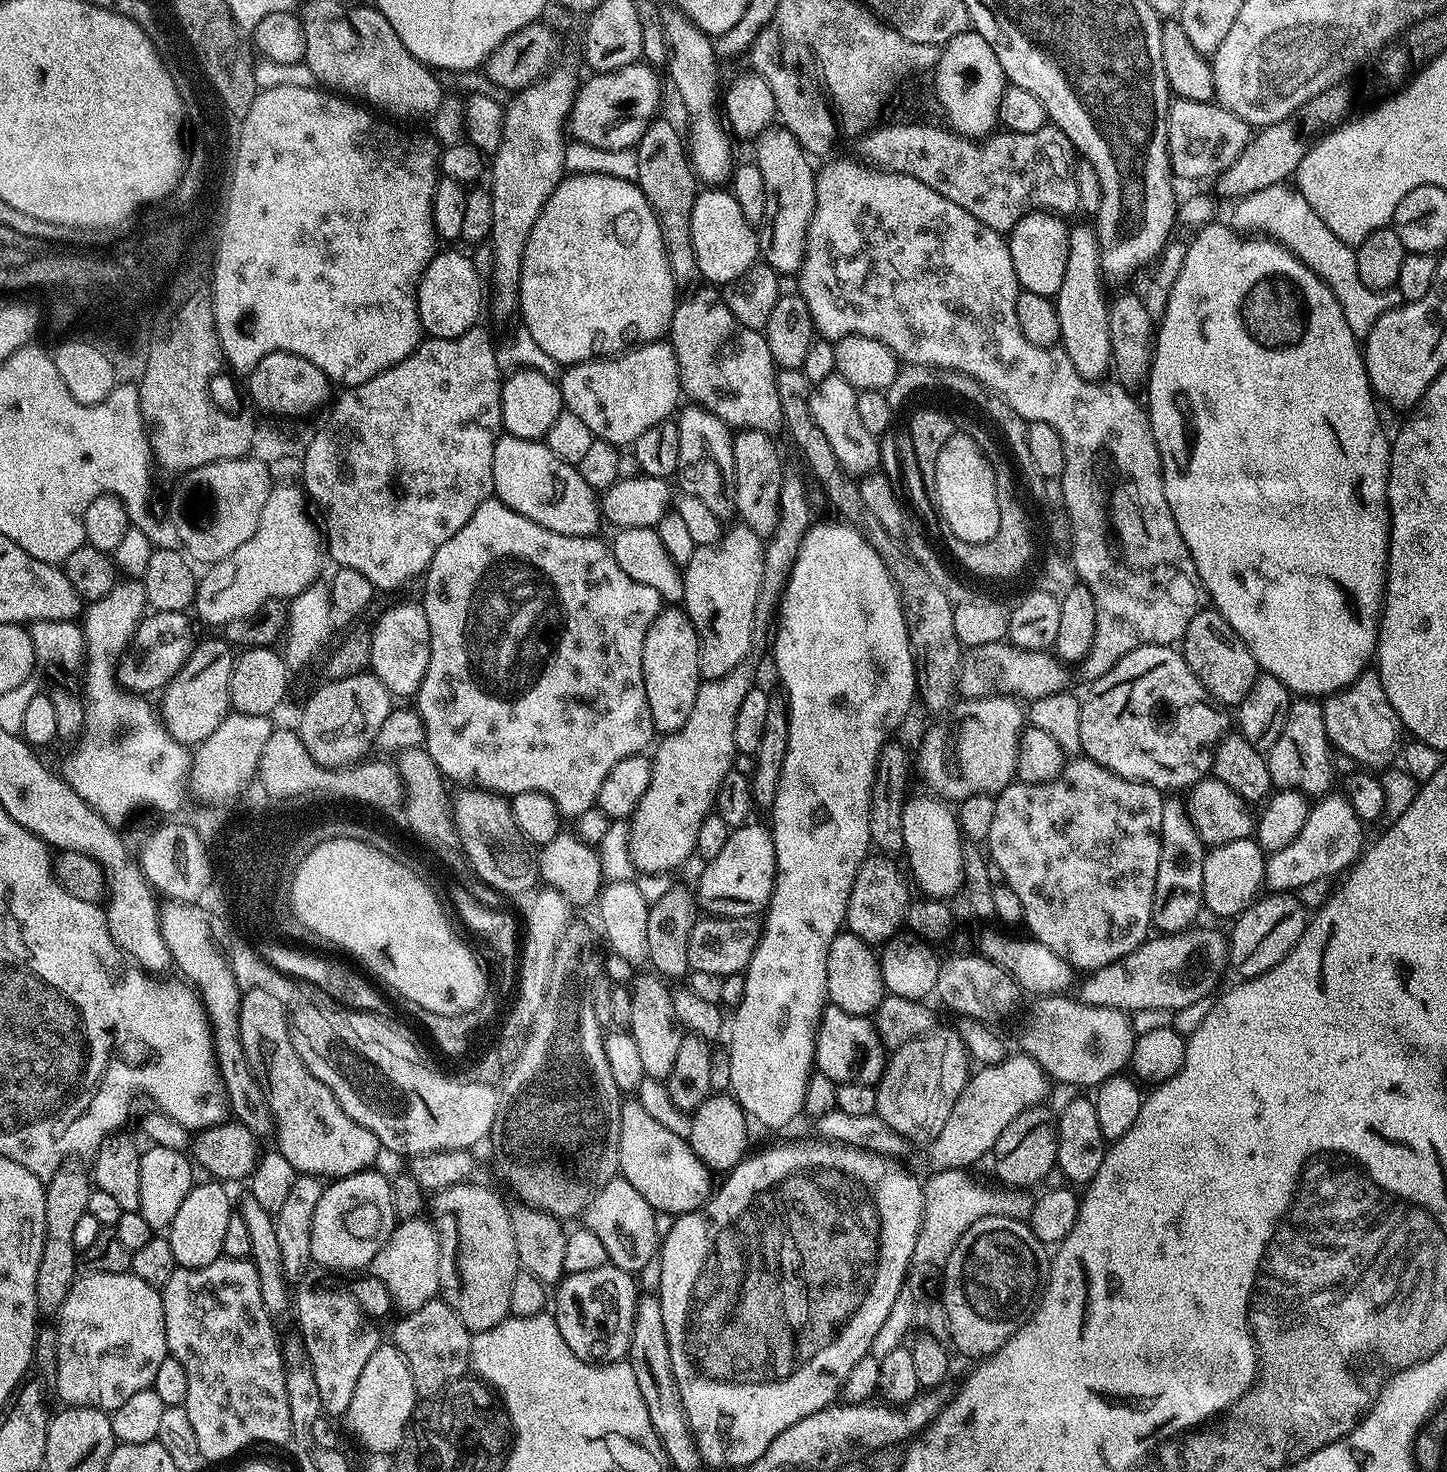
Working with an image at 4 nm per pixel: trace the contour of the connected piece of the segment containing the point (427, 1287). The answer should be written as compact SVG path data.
M425 1218L401 1219L392 1237L385 1242L382 1250L372 1259L370 1272L384 1283L392 1300L407 1314L422 1310L426 1302L437 1299L440 1293L440 1236L436 1228Z

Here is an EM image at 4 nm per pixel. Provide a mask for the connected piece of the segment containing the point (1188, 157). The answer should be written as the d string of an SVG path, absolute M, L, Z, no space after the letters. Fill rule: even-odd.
M1173 99L1168 105L1168 163L1172 165L1173 177L1184 180L1215 178L1242 154L1250 139L1250 126L1238 114L1216 102L1207 100Z

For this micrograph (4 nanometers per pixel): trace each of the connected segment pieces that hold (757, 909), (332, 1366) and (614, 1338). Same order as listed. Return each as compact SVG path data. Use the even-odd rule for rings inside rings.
M749 822L739 828L733 828L728 833L728 841L719 851L718 856L707 861L700 872L700 881L694 885L694 895L697 905L704 908L709 917L722 916L726 919L742 918L743 916L759 917L767 909L768 899L772 897L772 887L776 884L776 851L772 841L772 833L767 829L760 830L754 822Z
M304 1280L294 1288L294 1320L300 1326L298 1335L302 1341L302 1352L308 1360L307 1367L313 1372L318 1384L321 1406L327 1415L340 1418L350 1406L350 1398L354 1398L354 1386L358 1386L358 1378L370 1354L382 1343L382 1336L372 1325L364 1308L348 1292L340 1288L327 1288L324 1284L315 1284L312 1280Z
M609 1262L598 1270L582 1274L567 1273L554 1288L556 1325L570 1350L590 1364L614 1364L628 1354L630 1338L636 1321L638 1291L633 1273L624 1272ZM556 1304L556 1308L555 1308Z

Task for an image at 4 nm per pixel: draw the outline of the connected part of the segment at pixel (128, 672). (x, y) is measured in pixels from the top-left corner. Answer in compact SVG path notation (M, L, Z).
M151 611L142 619L131 638L127 651L117 664L116 679L123 691L146 696L161 691L180 672L196 642L192 636L191 618L185 612Z

